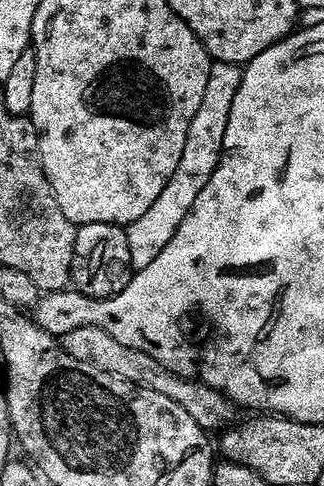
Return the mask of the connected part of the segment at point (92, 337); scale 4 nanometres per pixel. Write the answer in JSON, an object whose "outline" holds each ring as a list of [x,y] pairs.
{"outline":[[[104,325],[73,327],[71,332],[60,335],[59,346],[64,353],[75,356],[75,360],[94,362],[99,368],[117,374],[123,380],[146,386],[155,392],[163,392],[163,396],[171,396],[171,400],[187,408],[195,424],[199,424],[207,432],[213,431],[212,429],[217,425],[219,428],[224,427],[234,417],[232,416],[233,410],[235,411],[234,403],[230,402],[225,395],[220,394],[215,388],[203,385],[197,378],[183,378],[171,372],[159,360],[147,356],[147,352],[139,348],[131,348],[123,344],[123,340],[117,340],[111,332],[105,330]]]}

